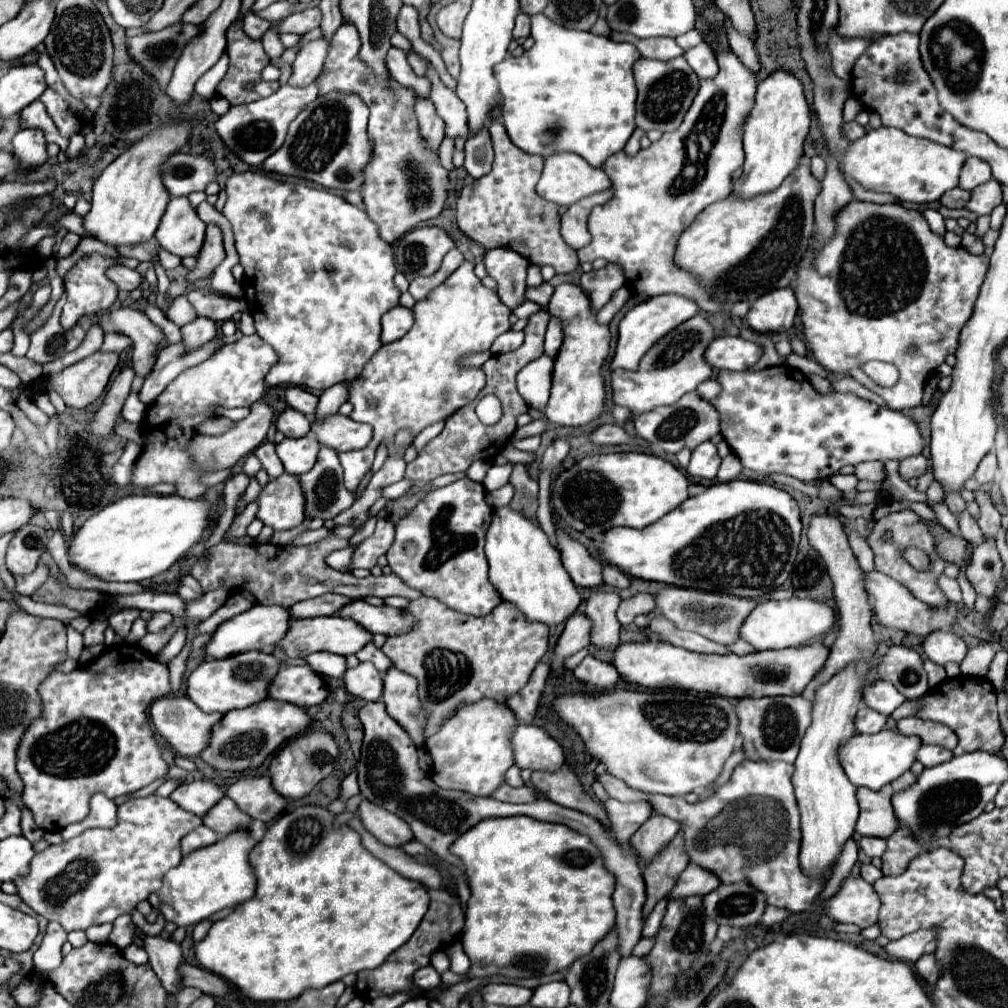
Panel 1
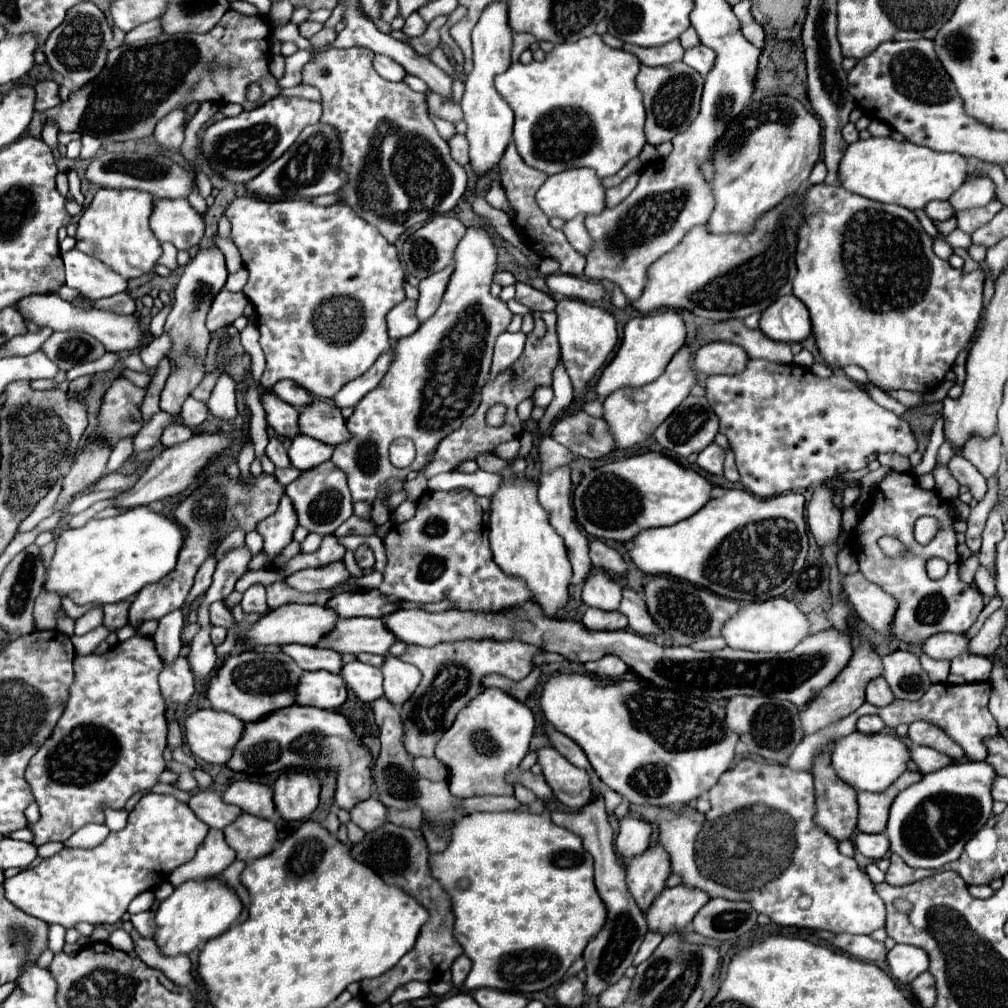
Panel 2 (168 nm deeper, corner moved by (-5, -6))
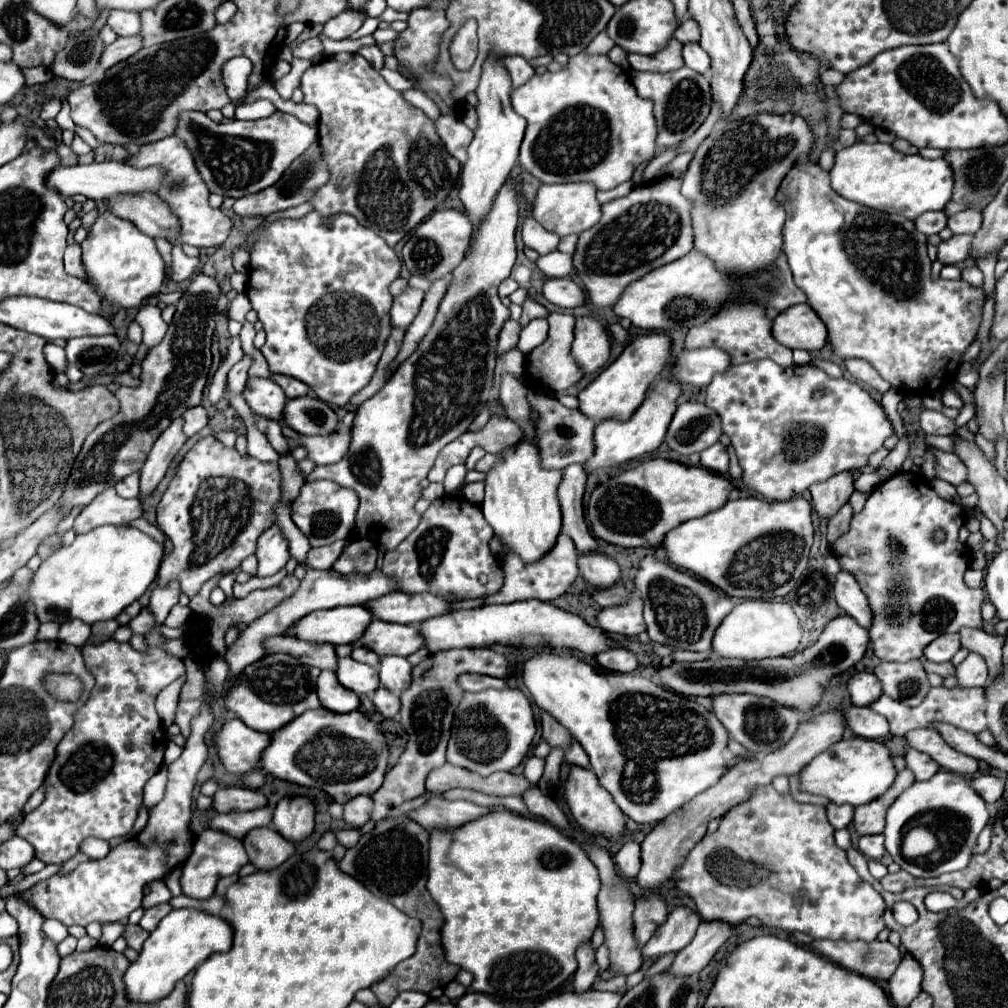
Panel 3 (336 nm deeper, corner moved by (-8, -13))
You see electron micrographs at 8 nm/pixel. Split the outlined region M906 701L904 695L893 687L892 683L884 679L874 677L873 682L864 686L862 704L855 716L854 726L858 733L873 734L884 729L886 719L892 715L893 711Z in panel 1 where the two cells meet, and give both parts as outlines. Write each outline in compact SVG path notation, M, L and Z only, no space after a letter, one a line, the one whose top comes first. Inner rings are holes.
M874 677L873 682L864 686L862 703L887 718L904 701L906 701L904 695L900 694L900 691L897 691L892 683L884 679Z
M862 703L855 716L854 726L858 733L873 734L884 729L886 719L887 717Z

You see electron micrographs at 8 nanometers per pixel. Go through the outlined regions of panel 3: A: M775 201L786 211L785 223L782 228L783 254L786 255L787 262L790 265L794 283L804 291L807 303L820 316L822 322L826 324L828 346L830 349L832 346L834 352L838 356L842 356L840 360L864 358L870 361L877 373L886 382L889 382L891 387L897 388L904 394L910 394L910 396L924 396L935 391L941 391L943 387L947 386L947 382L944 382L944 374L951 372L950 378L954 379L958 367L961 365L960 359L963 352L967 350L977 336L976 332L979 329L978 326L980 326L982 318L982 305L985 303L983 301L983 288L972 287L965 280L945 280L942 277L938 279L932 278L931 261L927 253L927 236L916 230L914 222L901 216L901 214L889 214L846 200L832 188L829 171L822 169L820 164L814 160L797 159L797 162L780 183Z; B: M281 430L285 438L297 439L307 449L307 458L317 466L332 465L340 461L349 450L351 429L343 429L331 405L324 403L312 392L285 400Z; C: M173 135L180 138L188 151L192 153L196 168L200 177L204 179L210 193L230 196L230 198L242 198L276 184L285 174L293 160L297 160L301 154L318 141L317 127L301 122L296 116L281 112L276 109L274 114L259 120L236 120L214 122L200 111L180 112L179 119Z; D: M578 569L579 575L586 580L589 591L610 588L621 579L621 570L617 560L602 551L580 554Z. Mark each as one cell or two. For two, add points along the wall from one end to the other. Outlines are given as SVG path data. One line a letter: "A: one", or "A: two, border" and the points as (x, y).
A: one
B: two, border (282, 424), (289, 425), (302, 435), (327, 434), (339, 426)
C: one
D: one

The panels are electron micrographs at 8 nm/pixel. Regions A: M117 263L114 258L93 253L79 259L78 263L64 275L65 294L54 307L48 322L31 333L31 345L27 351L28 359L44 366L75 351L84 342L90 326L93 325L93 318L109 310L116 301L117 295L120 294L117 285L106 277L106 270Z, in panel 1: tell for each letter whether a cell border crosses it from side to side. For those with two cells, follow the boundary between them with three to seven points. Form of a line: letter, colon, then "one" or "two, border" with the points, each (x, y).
A: two, border (64, 295), (60, 323), (65, 328), (72, 326), (84, 314), (93, 317)

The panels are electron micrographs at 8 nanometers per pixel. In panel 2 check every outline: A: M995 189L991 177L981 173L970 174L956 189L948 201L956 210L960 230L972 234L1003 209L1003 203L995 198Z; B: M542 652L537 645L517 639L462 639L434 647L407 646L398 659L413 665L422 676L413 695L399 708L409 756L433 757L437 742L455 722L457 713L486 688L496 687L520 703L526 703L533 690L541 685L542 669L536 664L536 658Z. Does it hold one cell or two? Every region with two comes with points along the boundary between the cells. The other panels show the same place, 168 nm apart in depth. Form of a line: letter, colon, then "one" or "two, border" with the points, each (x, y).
A: two, border (994, 198), (986, 204), (963, 208), (956, 212)
B: two, border (536, 664), (521, 680), (513, 680), (501, 674), (488, 674), (481, 681), (486, 687)

